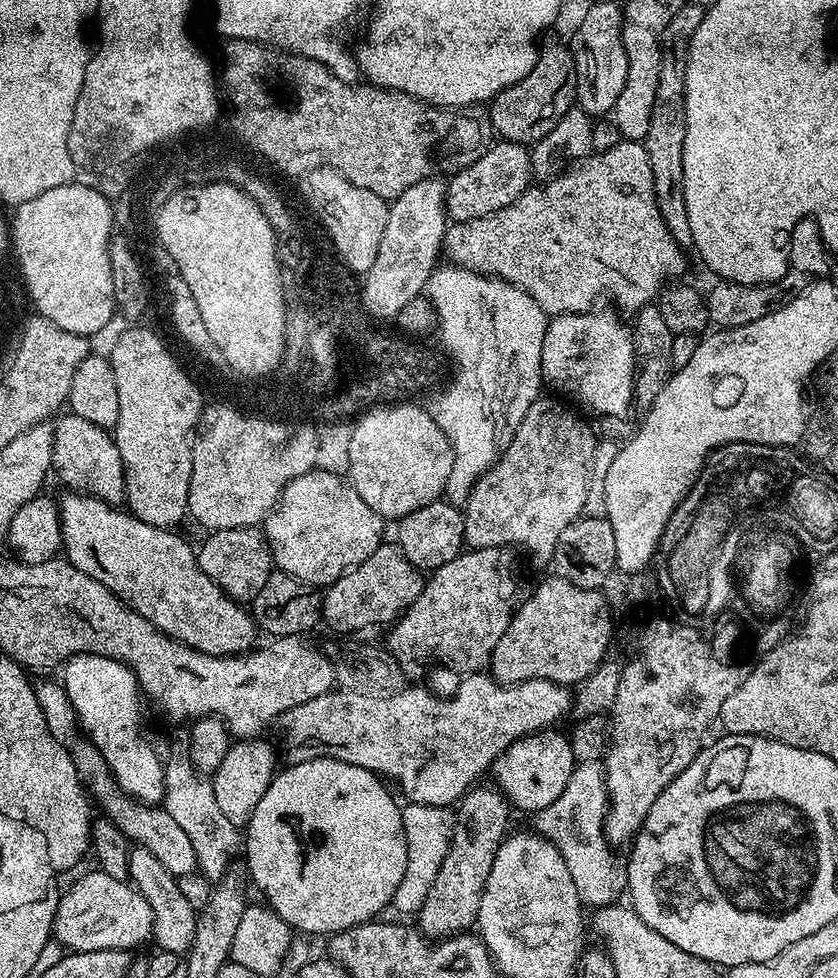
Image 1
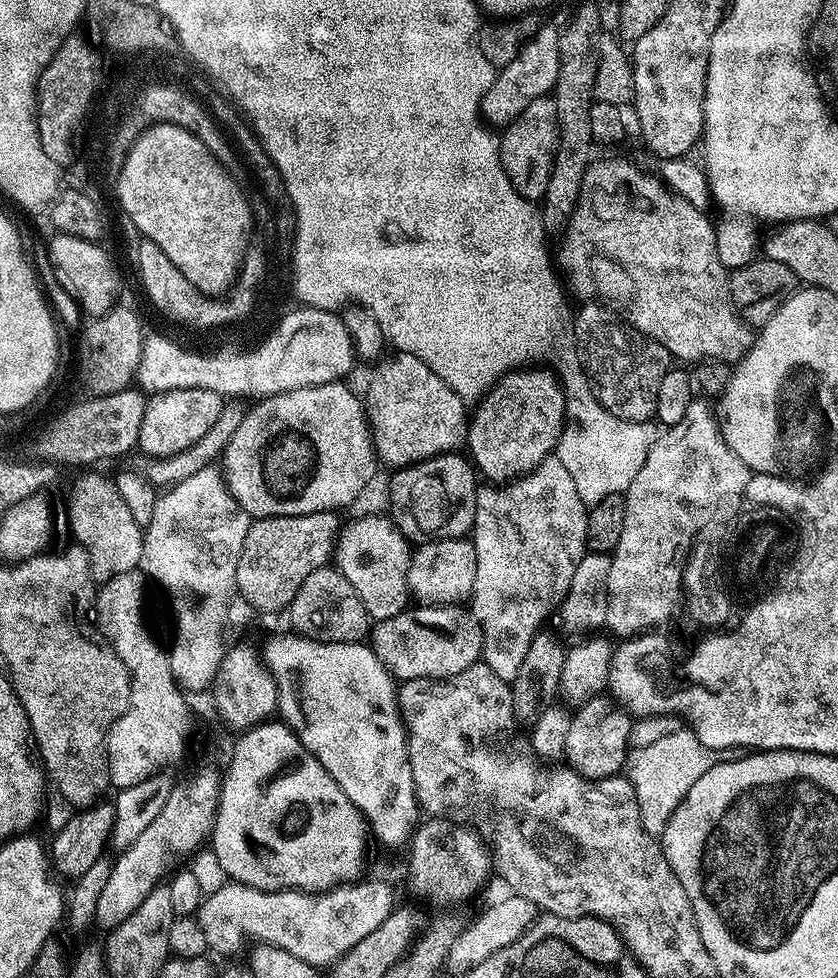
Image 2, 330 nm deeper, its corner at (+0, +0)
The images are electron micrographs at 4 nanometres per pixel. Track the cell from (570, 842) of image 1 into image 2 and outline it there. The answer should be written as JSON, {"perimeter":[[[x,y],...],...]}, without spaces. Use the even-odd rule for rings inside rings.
{"perimeter":[[[691,730],[670,734],[650,746],[632,748],[629,751],[623,771],[638,798],[642,826],[649,834],[657,838],[663,837],[664,828],[676,808],[684,801],[686,794],[690,794],[690,786],[694,786],[694,782],[698,782],[698,778],[702,778],[702,774],[706,774],[706,770],[710,770],[717,760],[717,753],[702,746],[702,742],[698,742]]]}

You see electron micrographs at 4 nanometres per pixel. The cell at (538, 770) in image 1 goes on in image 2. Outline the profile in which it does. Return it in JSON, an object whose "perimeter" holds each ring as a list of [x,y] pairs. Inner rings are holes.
{"perimeter":[[[604,694],[596,695],[592,700],[579,705],[570,722],[570,734],[566,734],[566,750],[563,759],[566,761],[567,767],[582,774],[585,780],[606,780],[615,777],[628,760],[630,751],[628,739],[630,738],[632,721],[633,717],[623,707],[618,706],[615,699]]]}

